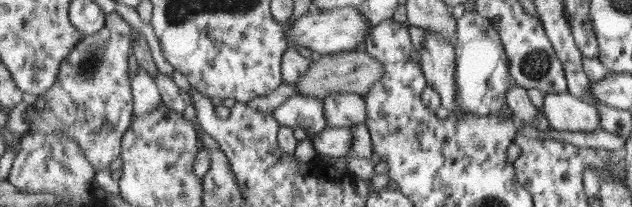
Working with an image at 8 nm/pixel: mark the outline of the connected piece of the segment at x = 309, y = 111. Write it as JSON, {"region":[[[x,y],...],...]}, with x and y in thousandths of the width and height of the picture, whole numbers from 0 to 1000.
{"region":[[[465,459],[449,488],[432,541],[443,604],[456,604],[462,623],[476,614],[489,662],[513,633],[519,614],[516,531],[511,483],[500,469]]]}

